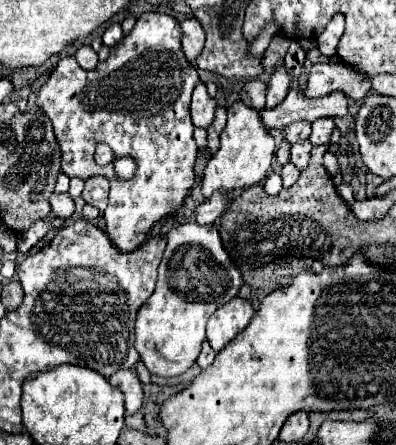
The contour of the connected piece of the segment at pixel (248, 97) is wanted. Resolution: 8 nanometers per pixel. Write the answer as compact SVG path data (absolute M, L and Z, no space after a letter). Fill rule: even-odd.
M262 80L246 82L242 88L242 102L254 110L262 110L266 106L266 84Z

